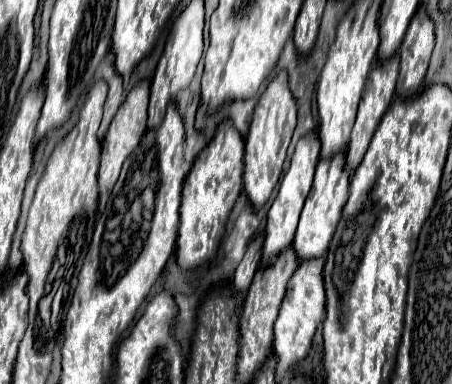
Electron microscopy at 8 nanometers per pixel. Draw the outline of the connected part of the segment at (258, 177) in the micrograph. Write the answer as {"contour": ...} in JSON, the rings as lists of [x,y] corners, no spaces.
{"contour":[[[280,71],[274,81],[262,93],[254,117],[250,123],[250,131],[246,135],[246,151],[244,151],[244,193],[250,199],[254,209],[260,209],[272,195],[286,159],[286,149],[292,139],[292,131],[296,125],[296,101],[288,87],[286,71]]]}

